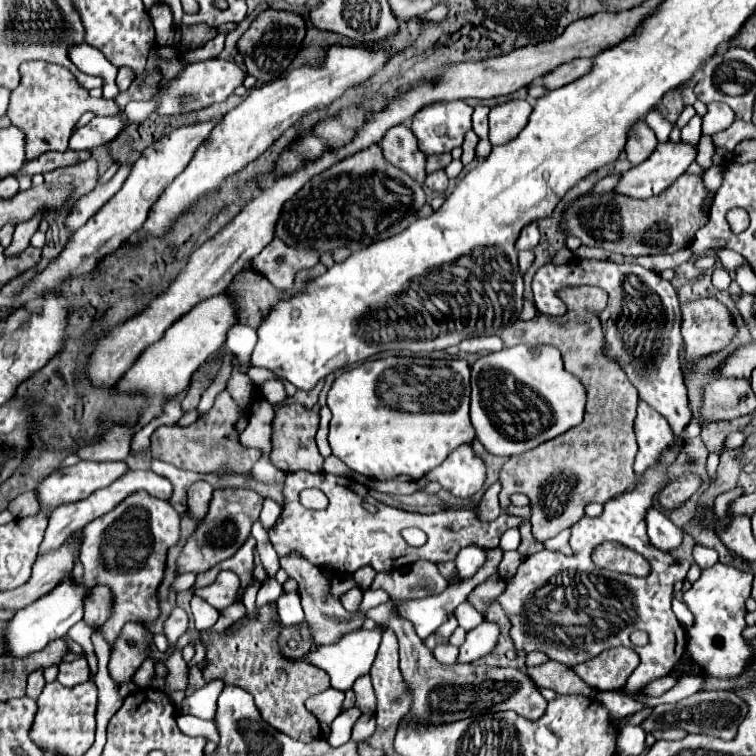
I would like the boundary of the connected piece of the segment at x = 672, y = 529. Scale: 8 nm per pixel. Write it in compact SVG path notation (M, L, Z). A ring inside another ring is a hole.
M655 508L649 510L647 516L647 534L651 538L651 544L663 552L671 552L673 548L679 548L683 542L681 528Z

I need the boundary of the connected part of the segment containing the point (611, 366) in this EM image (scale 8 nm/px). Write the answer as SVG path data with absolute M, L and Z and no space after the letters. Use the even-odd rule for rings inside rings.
M595 286L567 288L561 292L561 298L565 298L569 306L565 316L539 314L529 322L519 320L501 332L505 342L517 340L531 346L557 346L563 356L565 370L577 376L587 390L585 418L579 426L539 444L533 452L509 458L499 474L501 490L517 490L529 496L533 536L539 542L545 542L561 530L577 524L585 516L585 506L589 502L605 504L631 488L637 480L633 470L637 454L637 442L633 436L637 390L621 366L605 354L605 334L597 320L597 312L607 304L605 290Z

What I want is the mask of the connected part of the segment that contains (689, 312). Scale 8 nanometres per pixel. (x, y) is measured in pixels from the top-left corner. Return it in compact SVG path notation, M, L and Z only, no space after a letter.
M697 300L683 304L681 334L687 358L723 350L735 334L729 310L719 300Z

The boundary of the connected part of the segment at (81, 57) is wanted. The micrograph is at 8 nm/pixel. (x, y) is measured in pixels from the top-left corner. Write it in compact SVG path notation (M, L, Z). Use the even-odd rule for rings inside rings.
M73 44L67 48L67 54L71 58L71 62L85 74L95 74L103 78L103 98L115 98L119 94L117 86L115 86L115 76L117 76L117 68L113 68L109 64L109 60L105 60L101 56L101 52L97 52L97 48L91 48L89 44Z

